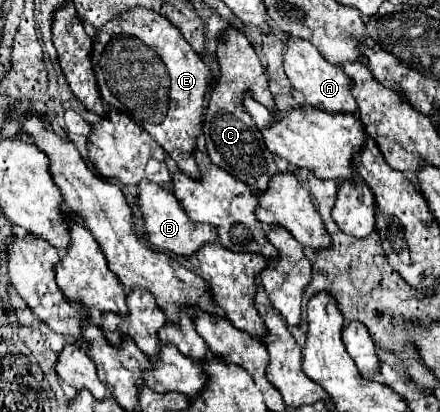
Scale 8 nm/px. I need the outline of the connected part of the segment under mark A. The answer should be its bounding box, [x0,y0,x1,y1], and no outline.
[284,37,358,113]

